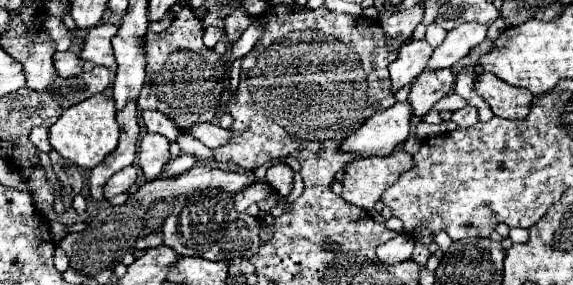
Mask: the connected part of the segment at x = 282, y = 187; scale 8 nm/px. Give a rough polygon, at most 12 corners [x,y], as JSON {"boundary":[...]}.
{"boundary":[[274,165],[264,177],[280,195],[292,191],[292,169]]}

